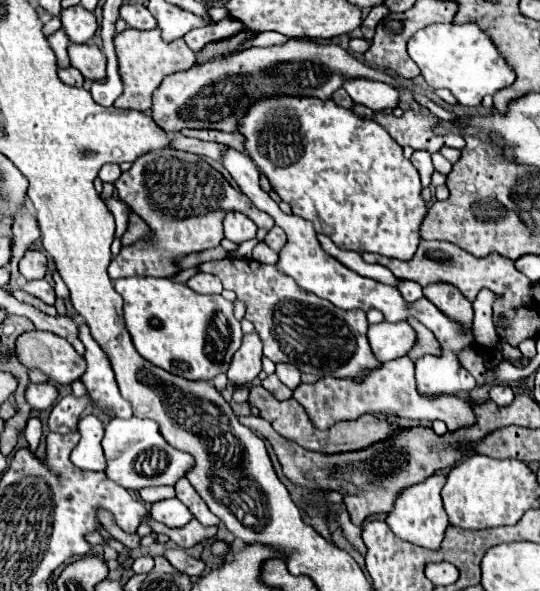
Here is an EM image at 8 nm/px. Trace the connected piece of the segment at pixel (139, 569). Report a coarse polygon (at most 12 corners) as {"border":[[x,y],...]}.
{"border":[[150,556],[134,560],[132,570],[136,574],[148,574],[154,566]]}

